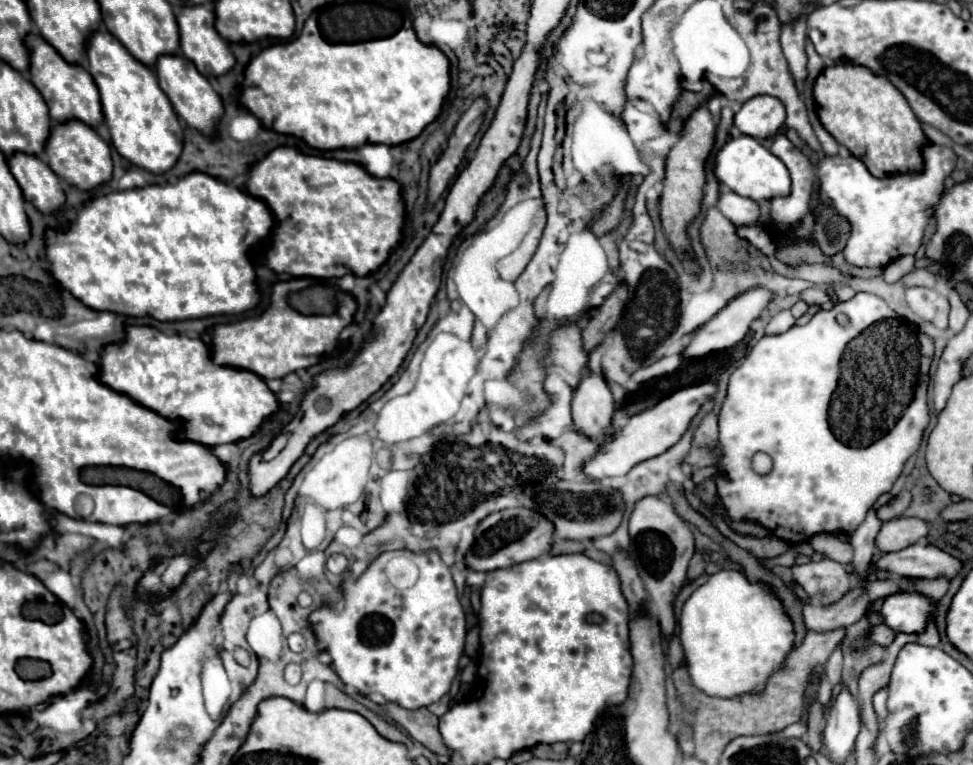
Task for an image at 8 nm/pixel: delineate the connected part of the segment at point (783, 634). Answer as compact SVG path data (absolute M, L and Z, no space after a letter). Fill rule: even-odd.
M718 570L718 572L710 574L708 580L706 580L706 584L698 586L698 588L692 592L692 596L684 602L682 614L680 614L680 644L682 644L682 648L684 648L684 662L686 662L686 668L688 668L688 672L690 672L690 680L692 680L692 684L694 684L700 692L704 692L704 694L708 694L708 696L714 696L714 698L736 698L736 696L740 696L740 694L760 694L760 690L764 690L764 686L768 684L768 678L770 678L776 670L780 670L780 666L784 666L784 658L786 658L786 656L792 652L792 648L794 648L794 624L792 624L790 616L786 614L786 610L784 610L782 602L778 600L778 596L776 596L766 584L762 584L762 582L750 582L750 580L744 576L744 572L740 572L740 570Z

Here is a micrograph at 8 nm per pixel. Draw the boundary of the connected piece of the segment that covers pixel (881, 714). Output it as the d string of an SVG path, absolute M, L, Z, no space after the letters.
M882 688L882 690L874 696L874 710L876 710L880 722L884 722L886 714L888 714L888 710L886 710L886 698L888 698L888 690L886 690L886 688Z

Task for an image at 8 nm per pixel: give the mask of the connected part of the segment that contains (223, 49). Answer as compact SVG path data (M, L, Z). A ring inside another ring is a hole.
M204 4L182 8L182 12L178 16L178 26L180 26L180 50L188 60L192 60L196 64L200 74L204 74L206 78L218 78L232 70L236 60L234 60L234 54L230 52L228 42L222 40L214 28L212 8L206 8Z

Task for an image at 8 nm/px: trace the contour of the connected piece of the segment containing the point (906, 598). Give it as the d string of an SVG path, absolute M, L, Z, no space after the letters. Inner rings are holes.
M900 592L886 598L880 614L896 632L924 632L928 618L936 612L936 602L916 592Z

